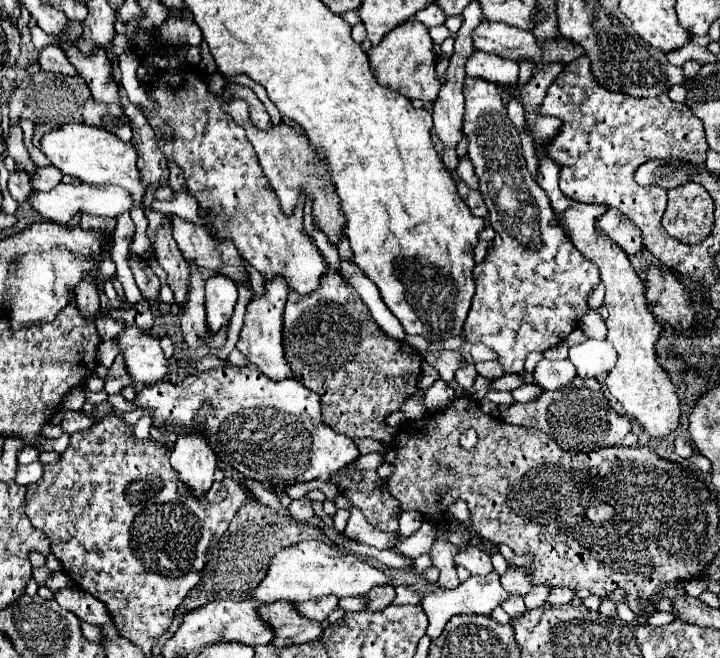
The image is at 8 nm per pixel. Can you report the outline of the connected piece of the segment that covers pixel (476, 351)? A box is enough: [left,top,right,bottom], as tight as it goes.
[471,346,495,362]

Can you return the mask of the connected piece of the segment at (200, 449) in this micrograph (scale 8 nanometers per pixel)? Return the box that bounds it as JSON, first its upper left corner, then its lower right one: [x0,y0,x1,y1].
[171,434,217,500]

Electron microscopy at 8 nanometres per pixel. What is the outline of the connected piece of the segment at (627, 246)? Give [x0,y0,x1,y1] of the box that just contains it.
[599,210,643,256]

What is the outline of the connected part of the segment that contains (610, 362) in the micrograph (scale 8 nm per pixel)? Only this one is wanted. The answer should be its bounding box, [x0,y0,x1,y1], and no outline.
[569,340,617,378]

